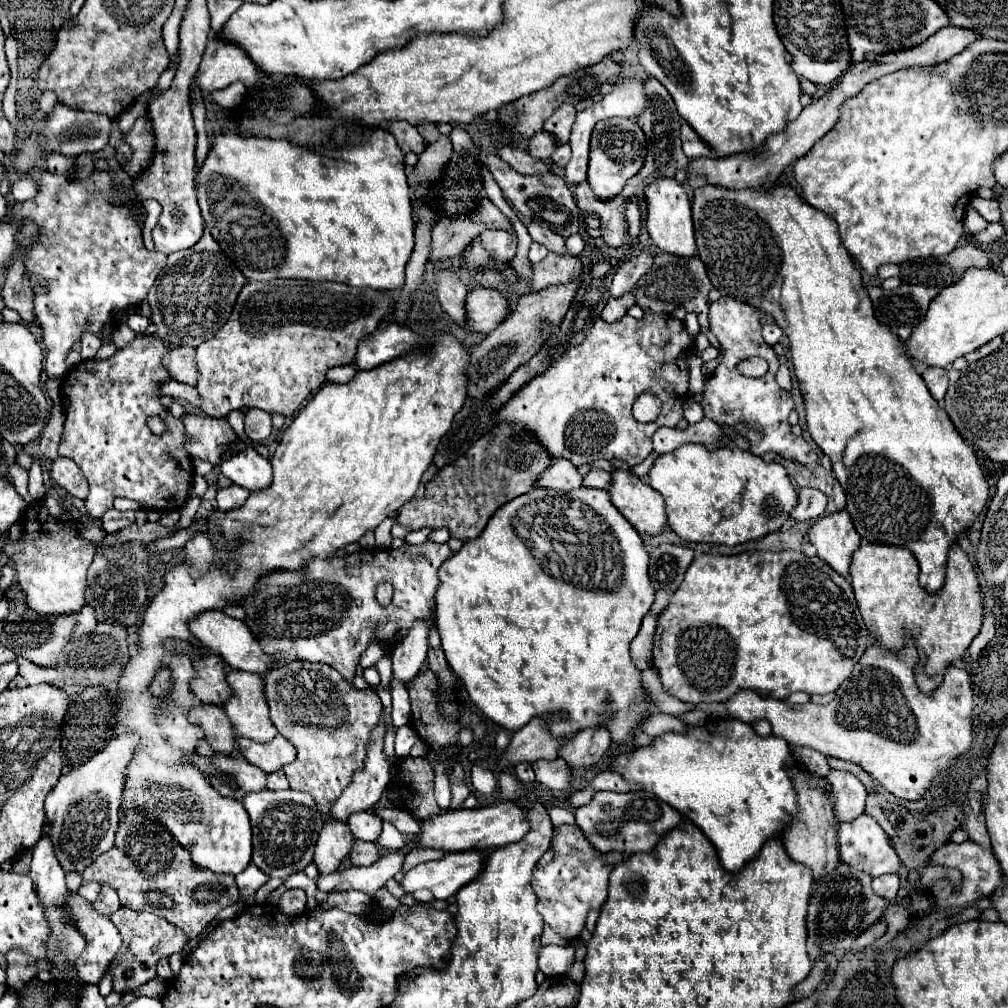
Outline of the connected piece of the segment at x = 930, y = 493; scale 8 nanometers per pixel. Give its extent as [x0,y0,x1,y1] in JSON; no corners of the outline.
[692,184,988,592]

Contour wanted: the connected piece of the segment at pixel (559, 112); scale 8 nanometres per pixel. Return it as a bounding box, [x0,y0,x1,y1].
[544,104,576,144]

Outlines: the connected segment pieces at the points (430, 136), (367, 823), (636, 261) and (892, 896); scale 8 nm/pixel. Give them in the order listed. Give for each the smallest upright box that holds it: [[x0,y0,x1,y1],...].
[[416,122,440,142],[348,810,382,842],[610,252,654,296],[872,874,900,902]]

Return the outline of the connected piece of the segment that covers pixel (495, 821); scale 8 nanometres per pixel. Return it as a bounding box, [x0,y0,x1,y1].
[416,802,528,852]

